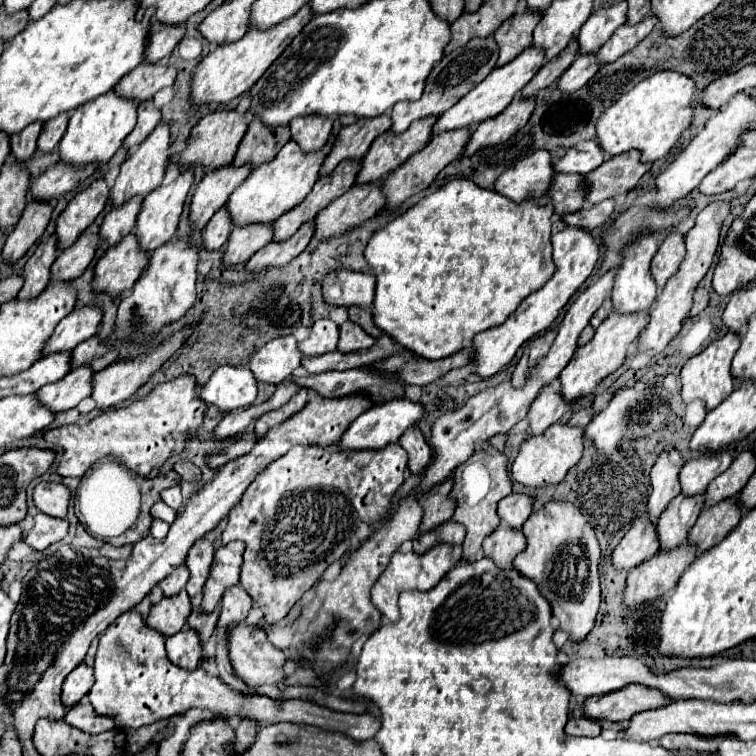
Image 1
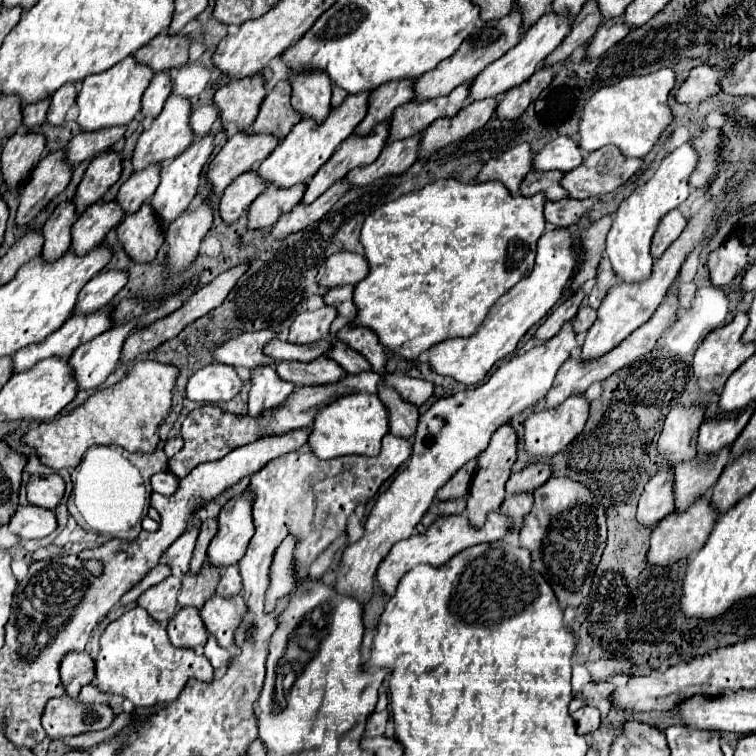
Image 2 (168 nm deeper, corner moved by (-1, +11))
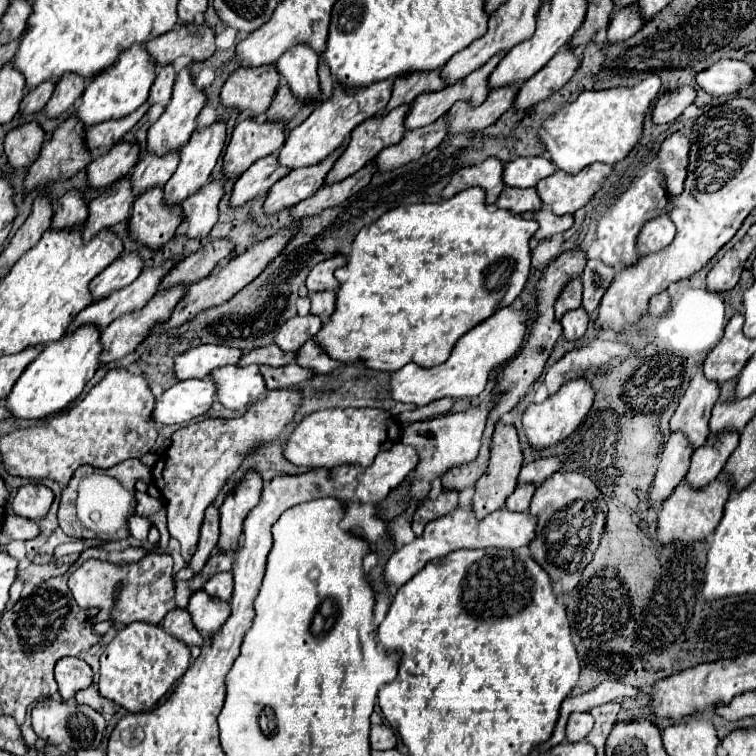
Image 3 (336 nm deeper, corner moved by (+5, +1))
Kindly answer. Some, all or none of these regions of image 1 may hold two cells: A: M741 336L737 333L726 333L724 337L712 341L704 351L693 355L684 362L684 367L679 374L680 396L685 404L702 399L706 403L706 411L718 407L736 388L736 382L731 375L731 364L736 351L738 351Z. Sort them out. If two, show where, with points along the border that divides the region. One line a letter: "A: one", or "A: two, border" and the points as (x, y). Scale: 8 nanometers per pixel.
A: one

